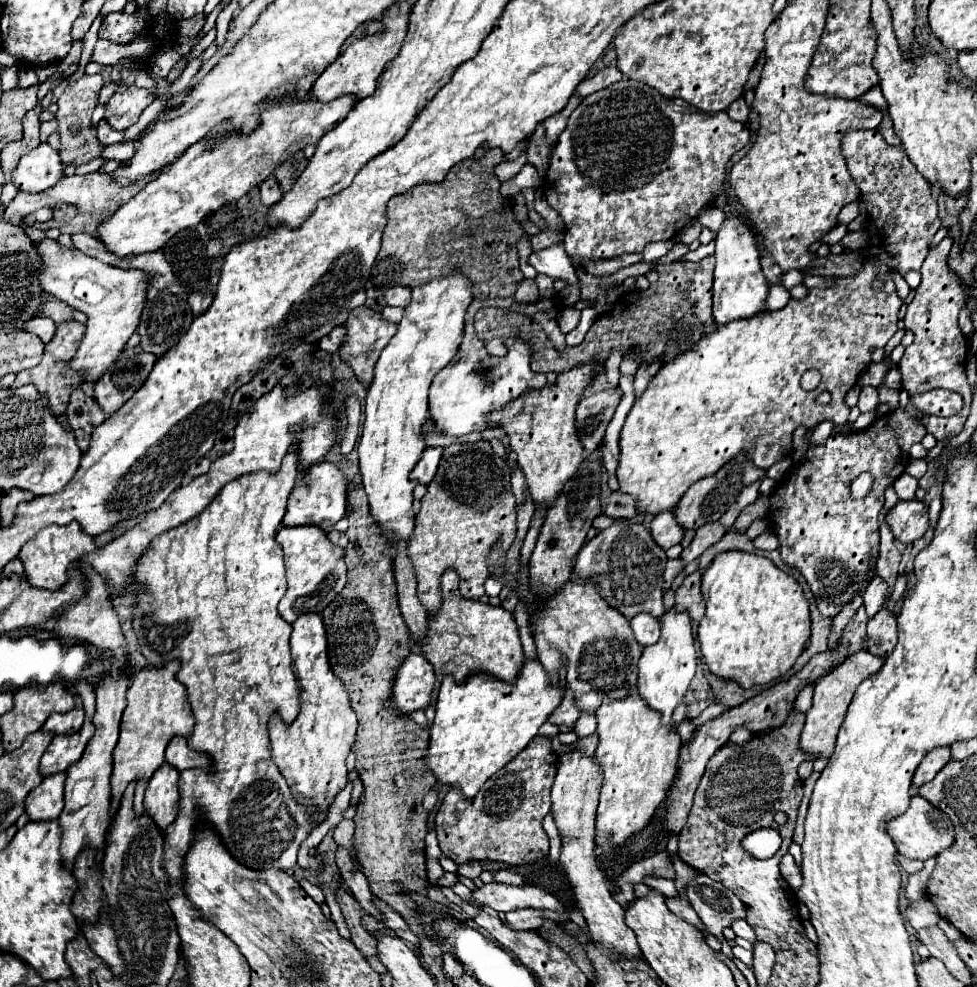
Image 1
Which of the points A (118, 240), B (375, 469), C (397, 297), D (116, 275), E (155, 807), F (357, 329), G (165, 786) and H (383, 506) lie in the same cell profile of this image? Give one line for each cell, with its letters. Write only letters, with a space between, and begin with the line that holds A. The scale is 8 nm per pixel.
A
B H
C
D
E G
F

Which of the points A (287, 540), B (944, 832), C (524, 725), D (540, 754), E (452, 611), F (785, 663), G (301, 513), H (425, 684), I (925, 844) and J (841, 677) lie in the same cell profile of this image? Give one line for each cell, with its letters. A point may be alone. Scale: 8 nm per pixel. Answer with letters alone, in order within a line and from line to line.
A
B I
C
D
E
F
G
H
J

